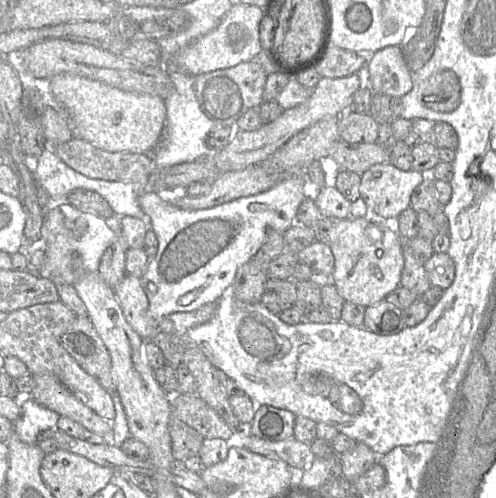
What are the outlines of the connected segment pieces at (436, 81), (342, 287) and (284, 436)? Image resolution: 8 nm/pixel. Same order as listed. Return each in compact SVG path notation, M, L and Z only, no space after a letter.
M441 70L421 82L420 103L438 112L452 112L460 104L461 86L455 72Z
M367 213L360 218L347 217L334 220L329 247L334 256L334 269L332 283L335 285L339 295L346 302L369 307L380 301L400 286L402 270L404 267L403 241L395 229L394 221L389 221L373 213Z
M257 405L254 418L246 432L267 441L283 441L294 438L296 415L284 409Z

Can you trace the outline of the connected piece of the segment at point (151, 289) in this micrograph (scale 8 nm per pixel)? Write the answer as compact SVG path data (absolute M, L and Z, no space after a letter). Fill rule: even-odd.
M303 173L286 177L259 194L200 210L179 208L162 199L155 191L143 192L139 196L139 203L149 228L154 231L158 240L158 252L155 258L149 259L140 278L141 286L149 300L150 317L158 322L166 315L194 311L207 303L217 302L230 290L238 269L254 257L271 232L285 232L295 225L298 208L308 194L308 182Z

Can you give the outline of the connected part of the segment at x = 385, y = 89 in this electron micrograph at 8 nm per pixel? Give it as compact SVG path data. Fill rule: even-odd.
M400 45L386 46L374 52L366 69L357 73L363 74L363 85L372 93L403 97L413 86Z

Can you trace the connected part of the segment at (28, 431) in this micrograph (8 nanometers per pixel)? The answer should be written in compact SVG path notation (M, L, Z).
M30 397L20 398L21 415L14 422L14 433L26 444L37 444L38 435L46 430L57 428L60 416L38 404Z

